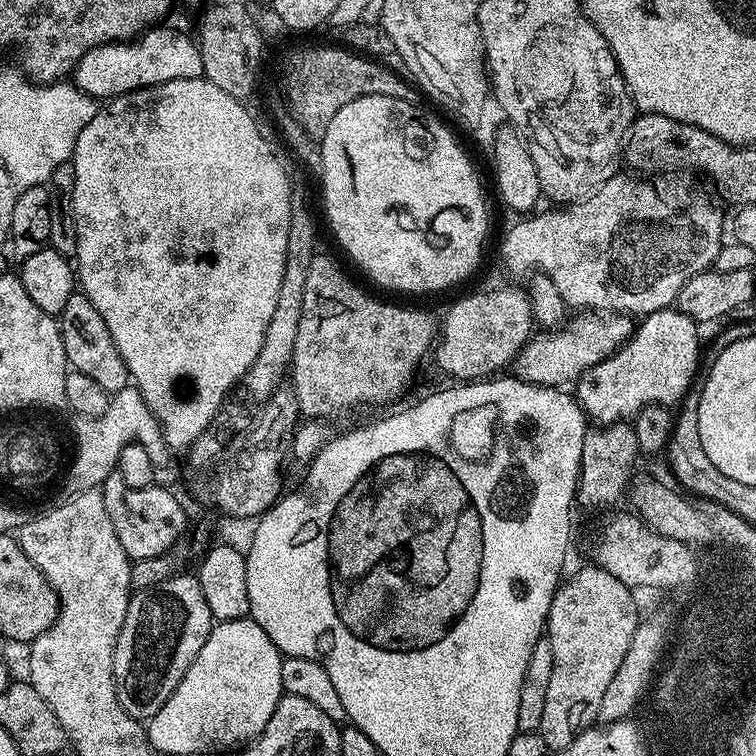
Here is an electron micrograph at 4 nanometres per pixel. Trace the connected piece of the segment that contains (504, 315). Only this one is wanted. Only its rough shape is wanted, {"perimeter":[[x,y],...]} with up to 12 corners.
{"perimeter":[[523,287],[442,316],[436,364],[456,382],[503,373],[533,332]]}

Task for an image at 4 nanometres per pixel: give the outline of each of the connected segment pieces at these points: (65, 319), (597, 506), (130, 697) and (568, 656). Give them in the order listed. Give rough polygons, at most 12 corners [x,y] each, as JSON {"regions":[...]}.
{"regions":[[[74,294],[58,317],[69,365],[115,394],[130,377],[102,314]],[[631,423],[592,426],[582,442],[576,504],[627,497],[640,447]],[[195,575],[129,599],[114,654],[122,710],[170,698],[212,633]],[[591,567],[548,611],[538,729],[569,748],[597,723],[636,625],[633,589]]]}

